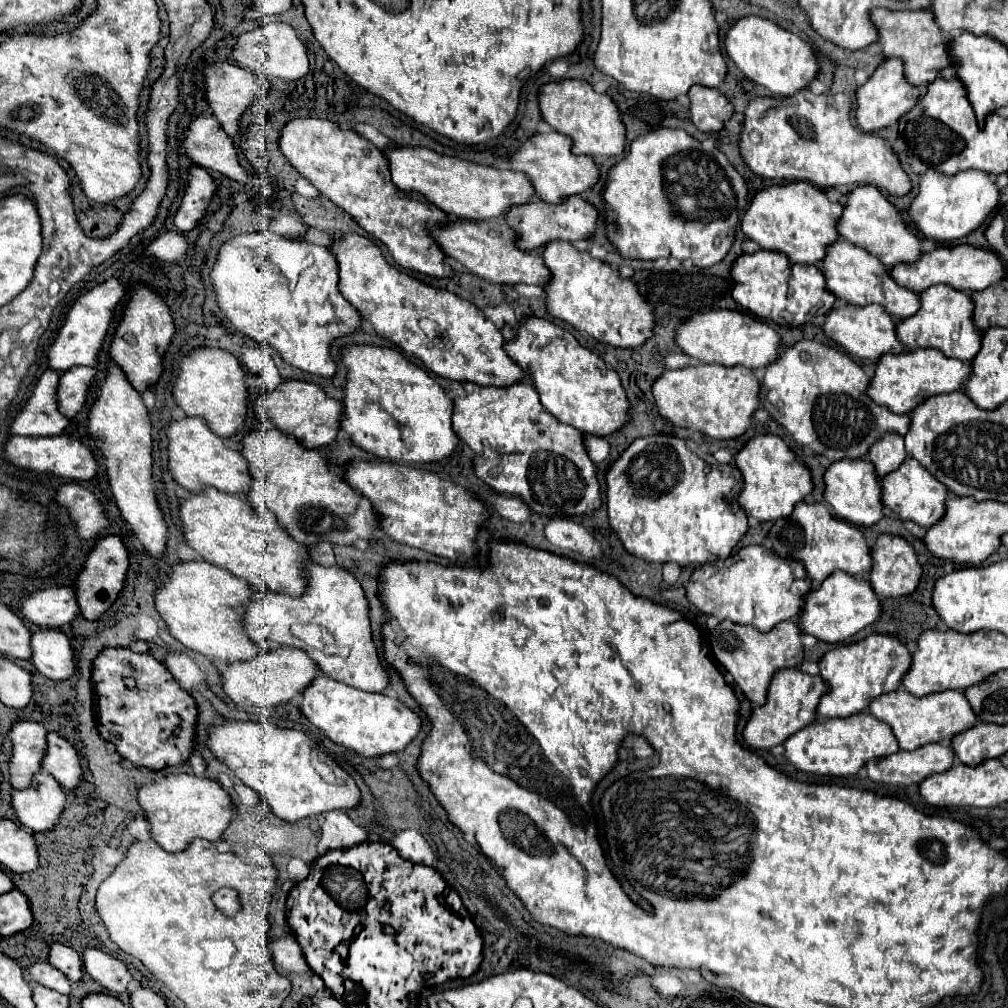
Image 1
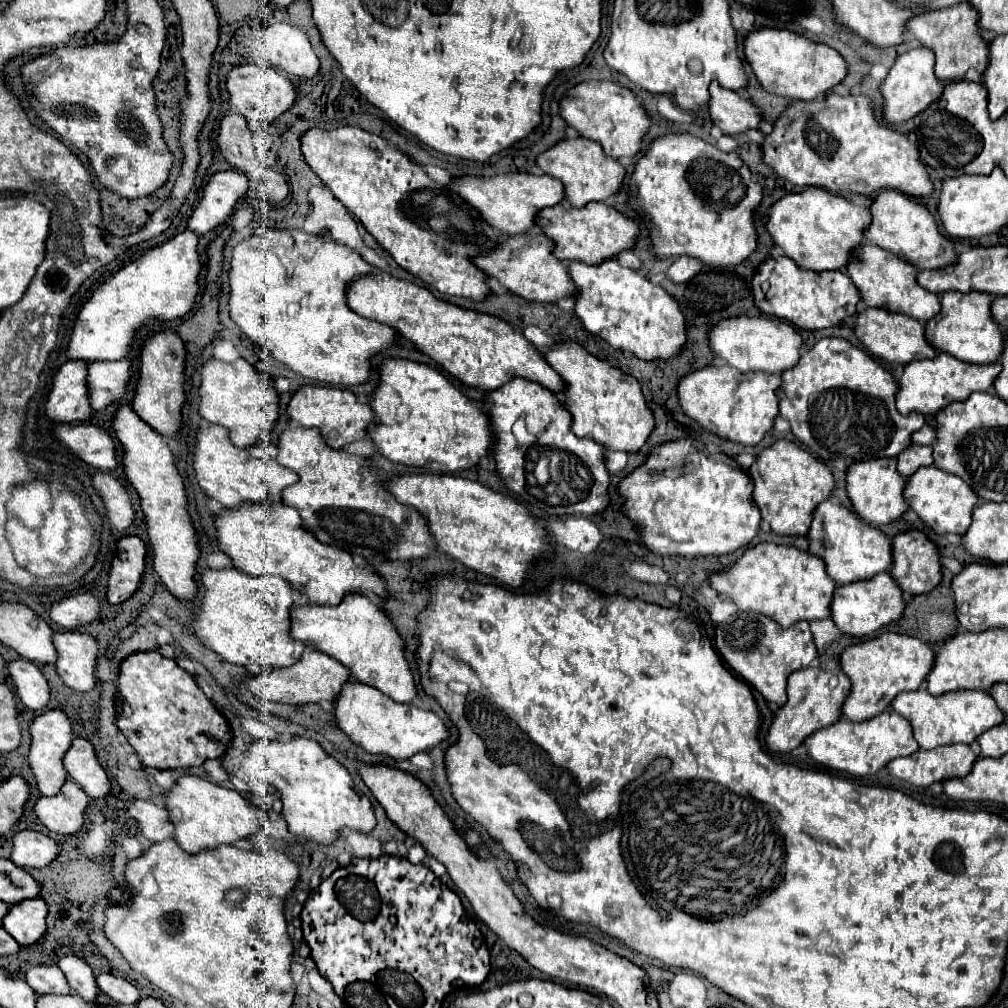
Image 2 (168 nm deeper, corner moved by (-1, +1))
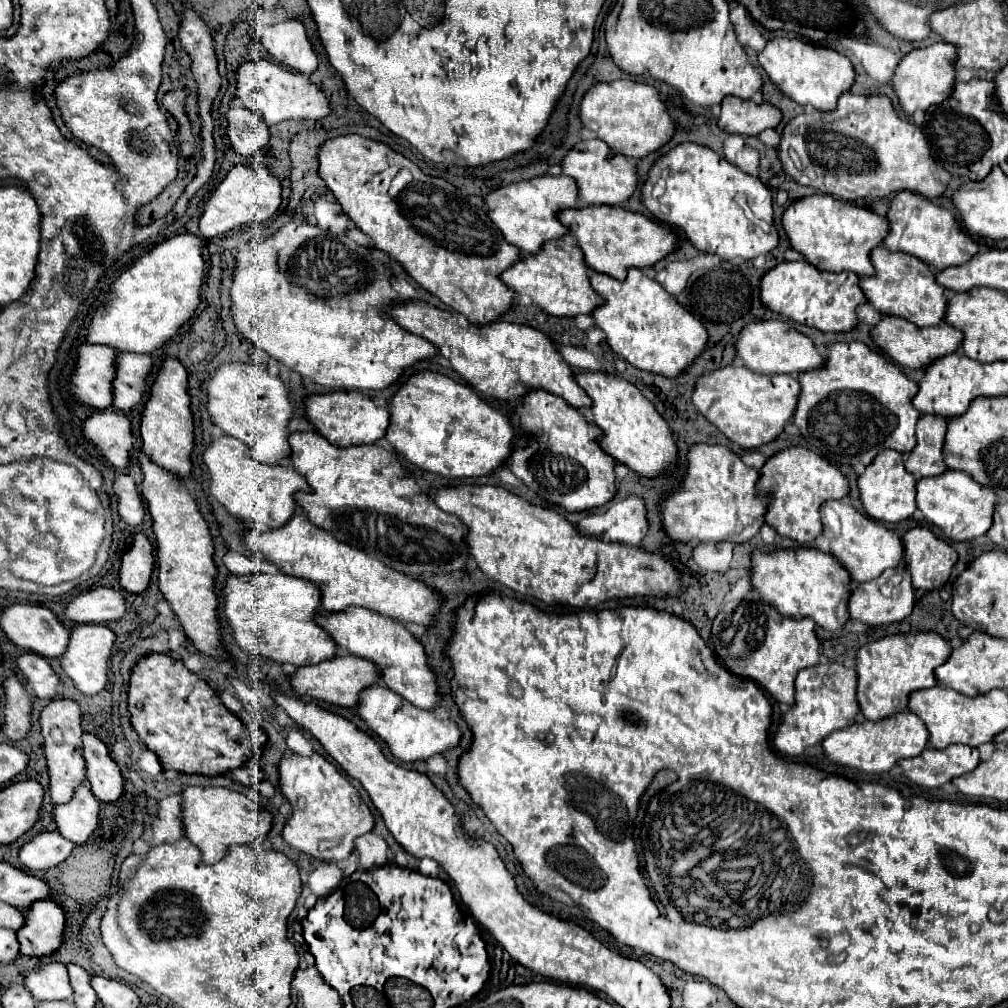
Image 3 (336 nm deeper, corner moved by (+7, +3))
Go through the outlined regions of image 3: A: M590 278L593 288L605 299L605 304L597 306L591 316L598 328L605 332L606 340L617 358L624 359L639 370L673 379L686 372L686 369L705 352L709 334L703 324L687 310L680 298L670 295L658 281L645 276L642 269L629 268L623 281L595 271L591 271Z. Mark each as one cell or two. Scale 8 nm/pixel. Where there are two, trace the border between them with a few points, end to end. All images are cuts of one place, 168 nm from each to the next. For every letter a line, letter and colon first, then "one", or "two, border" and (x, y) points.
A: one

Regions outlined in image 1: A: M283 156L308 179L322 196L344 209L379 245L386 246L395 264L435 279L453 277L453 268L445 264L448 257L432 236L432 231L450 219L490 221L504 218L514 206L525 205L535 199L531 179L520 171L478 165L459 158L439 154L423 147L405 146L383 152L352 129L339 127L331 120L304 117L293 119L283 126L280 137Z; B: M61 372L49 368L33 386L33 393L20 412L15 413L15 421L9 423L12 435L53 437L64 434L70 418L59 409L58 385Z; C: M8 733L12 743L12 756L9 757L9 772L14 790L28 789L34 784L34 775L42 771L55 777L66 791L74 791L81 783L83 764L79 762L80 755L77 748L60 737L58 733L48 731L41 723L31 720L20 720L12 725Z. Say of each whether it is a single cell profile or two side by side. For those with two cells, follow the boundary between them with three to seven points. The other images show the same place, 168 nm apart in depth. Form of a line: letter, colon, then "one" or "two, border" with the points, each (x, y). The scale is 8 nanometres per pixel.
A: two, border (385, 152), (392, 182), (401, 190), (424, 194), (451, 218)
B: one
C: two, border (49, 731), (46, 735), (46, 754), (41, 764), (43, 770)

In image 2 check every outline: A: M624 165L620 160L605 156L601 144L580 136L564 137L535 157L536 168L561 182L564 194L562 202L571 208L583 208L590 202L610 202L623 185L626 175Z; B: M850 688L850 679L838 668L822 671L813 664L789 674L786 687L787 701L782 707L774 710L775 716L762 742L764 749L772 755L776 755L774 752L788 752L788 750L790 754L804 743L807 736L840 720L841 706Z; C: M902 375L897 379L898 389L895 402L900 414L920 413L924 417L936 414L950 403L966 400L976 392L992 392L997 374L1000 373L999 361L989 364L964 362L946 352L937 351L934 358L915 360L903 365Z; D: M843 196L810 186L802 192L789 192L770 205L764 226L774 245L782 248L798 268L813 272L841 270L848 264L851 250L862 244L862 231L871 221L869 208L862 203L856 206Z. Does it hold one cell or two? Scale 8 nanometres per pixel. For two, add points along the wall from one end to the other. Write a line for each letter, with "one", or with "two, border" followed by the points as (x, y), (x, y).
A: one
B: one
C: one
D: one

